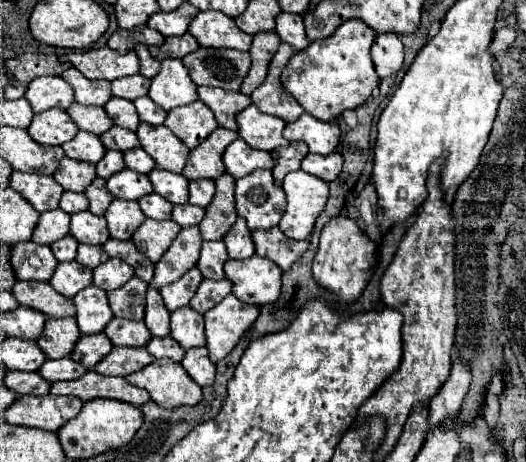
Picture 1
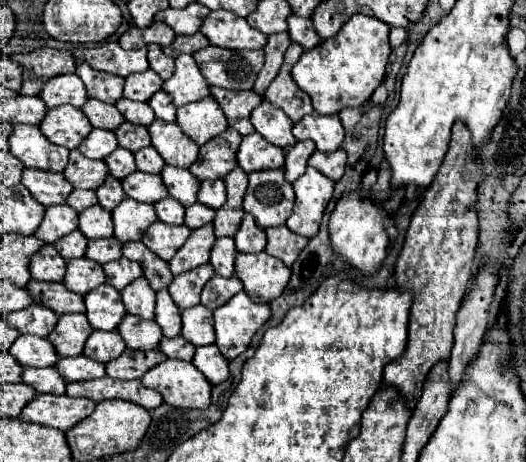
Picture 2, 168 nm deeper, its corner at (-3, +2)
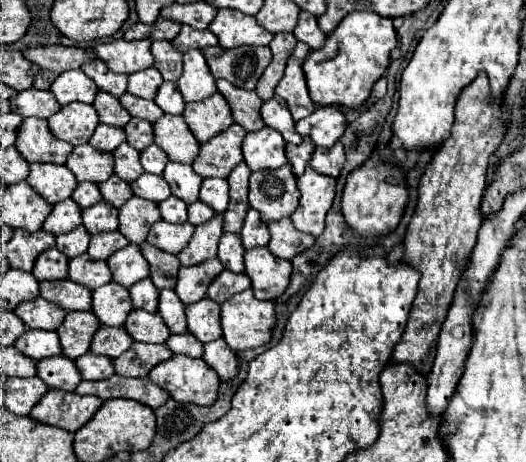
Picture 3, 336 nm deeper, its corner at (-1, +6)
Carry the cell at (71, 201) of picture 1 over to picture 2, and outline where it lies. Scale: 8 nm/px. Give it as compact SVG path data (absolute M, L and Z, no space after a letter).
M75 189L69 197L67 197L67 203L75 209L75 211L83 211L83 209L87 209L87 207L93 207L95 203L97 203L97 195L95 195L95 191L85 191L85 189Z

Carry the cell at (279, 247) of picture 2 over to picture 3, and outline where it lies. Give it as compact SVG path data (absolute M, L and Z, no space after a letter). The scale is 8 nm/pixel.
M281 219L281 221L269 223L267 227L271 233L271 241L269 241L267 249L271 249L281 259L293 259L297 253L305 251L315 241L313 235L305 235L305 233L297 231L295 225L291 223L291 219Z

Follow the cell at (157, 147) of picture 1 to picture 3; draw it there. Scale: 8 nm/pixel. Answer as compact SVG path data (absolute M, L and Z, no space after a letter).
M163 115L157 123L153 123L155 145L161 147L171 161L189 163L199 153L199 143L189 131L187 123L181 115Z

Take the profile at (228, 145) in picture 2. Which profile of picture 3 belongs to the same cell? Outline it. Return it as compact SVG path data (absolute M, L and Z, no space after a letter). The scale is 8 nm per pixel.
M233 123L209 143L203 143L197 159L193 161L193 171L201 177L227 177L231 169L243 161L241 141L245 133L247 131L241 125Z

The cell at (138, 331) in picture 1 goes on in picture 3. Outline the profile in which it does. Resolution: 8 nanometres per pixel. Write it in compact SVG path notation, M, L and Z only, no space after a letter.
M133 309L123 327L135 341L141 343L165 343L171 335L165 321L157 313L149 313L145 309Z

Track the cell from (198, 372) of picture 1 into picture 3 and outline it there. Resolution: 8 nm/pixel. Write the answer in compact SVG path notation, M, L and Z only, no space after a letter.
M223 339L203 345L203 361L219 375L221 381L229 381L237 375L237 355Z

